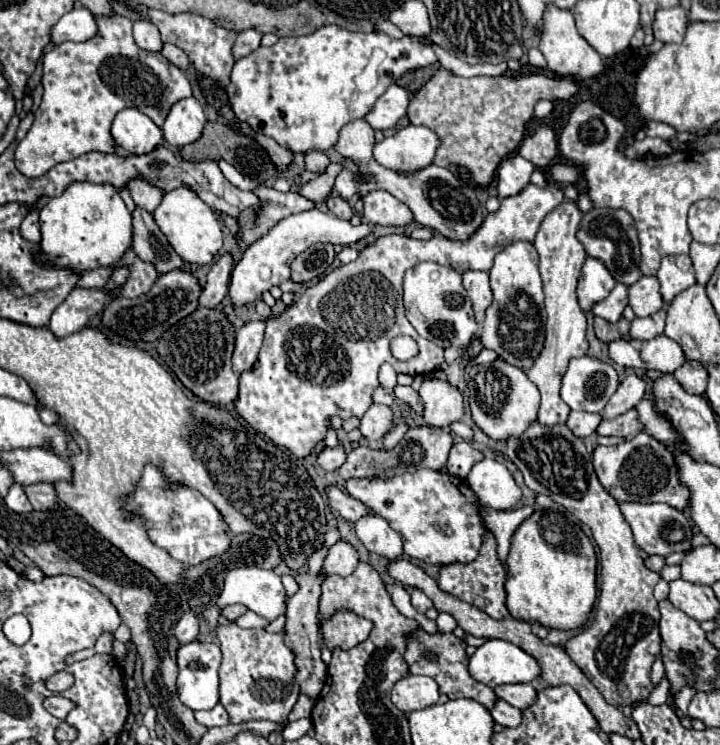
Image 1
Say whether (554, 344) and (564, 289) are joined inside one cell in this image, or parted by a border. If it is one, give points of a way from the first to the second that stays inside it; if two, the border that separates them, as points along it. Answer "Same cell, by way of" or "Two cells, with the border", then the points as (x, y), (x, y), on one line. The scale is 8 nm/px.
Same cell, by way of (565, 319)

